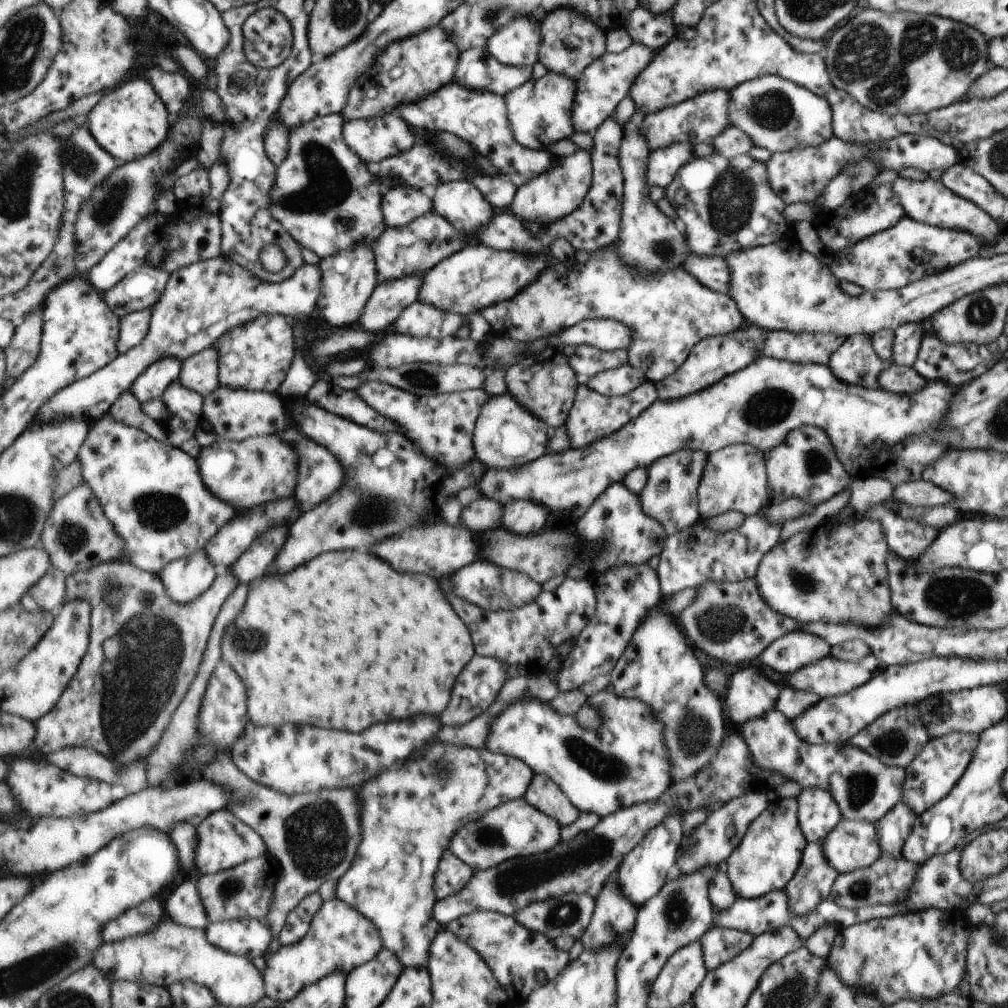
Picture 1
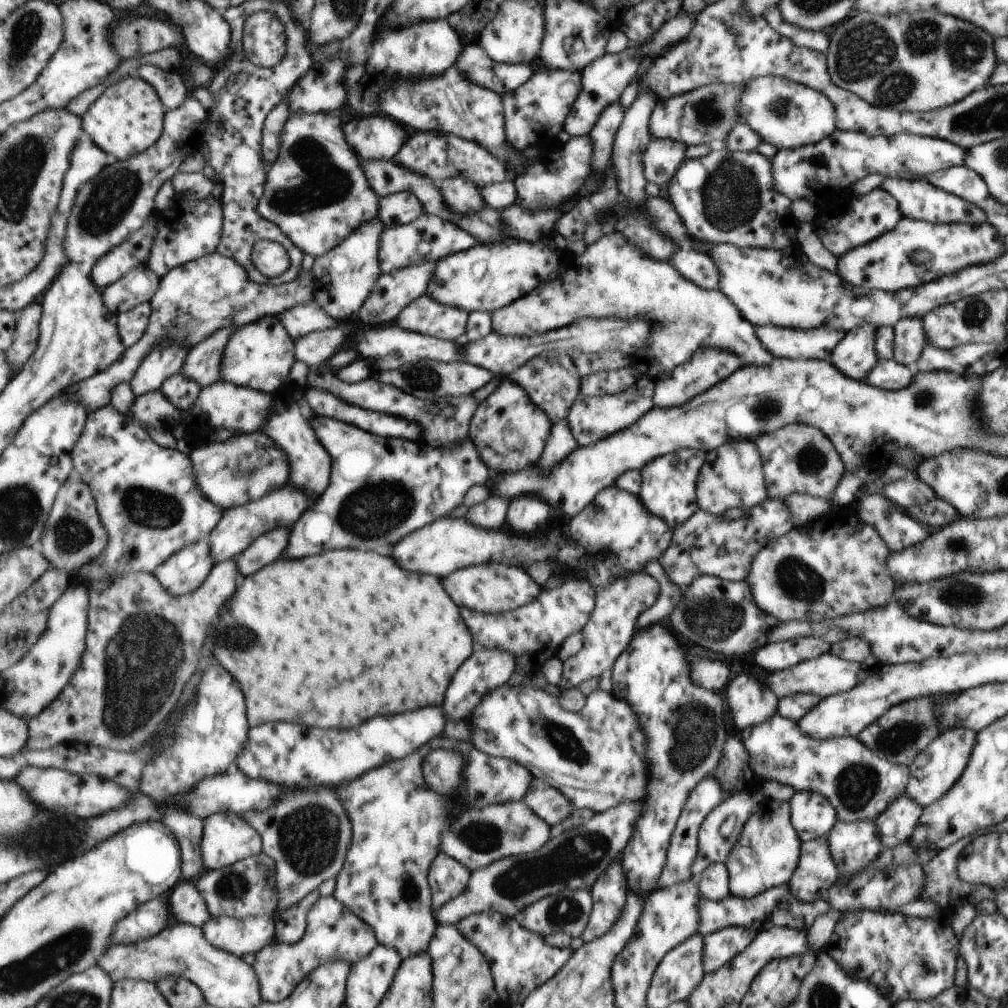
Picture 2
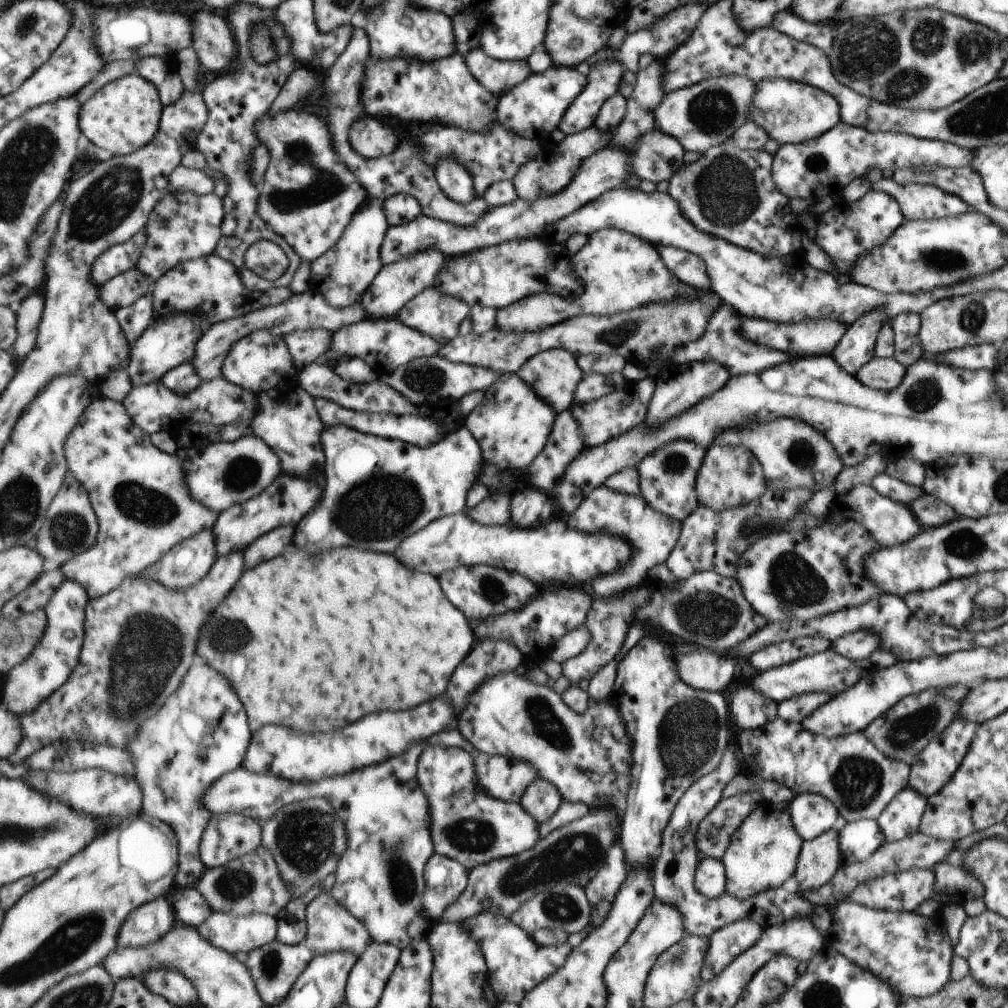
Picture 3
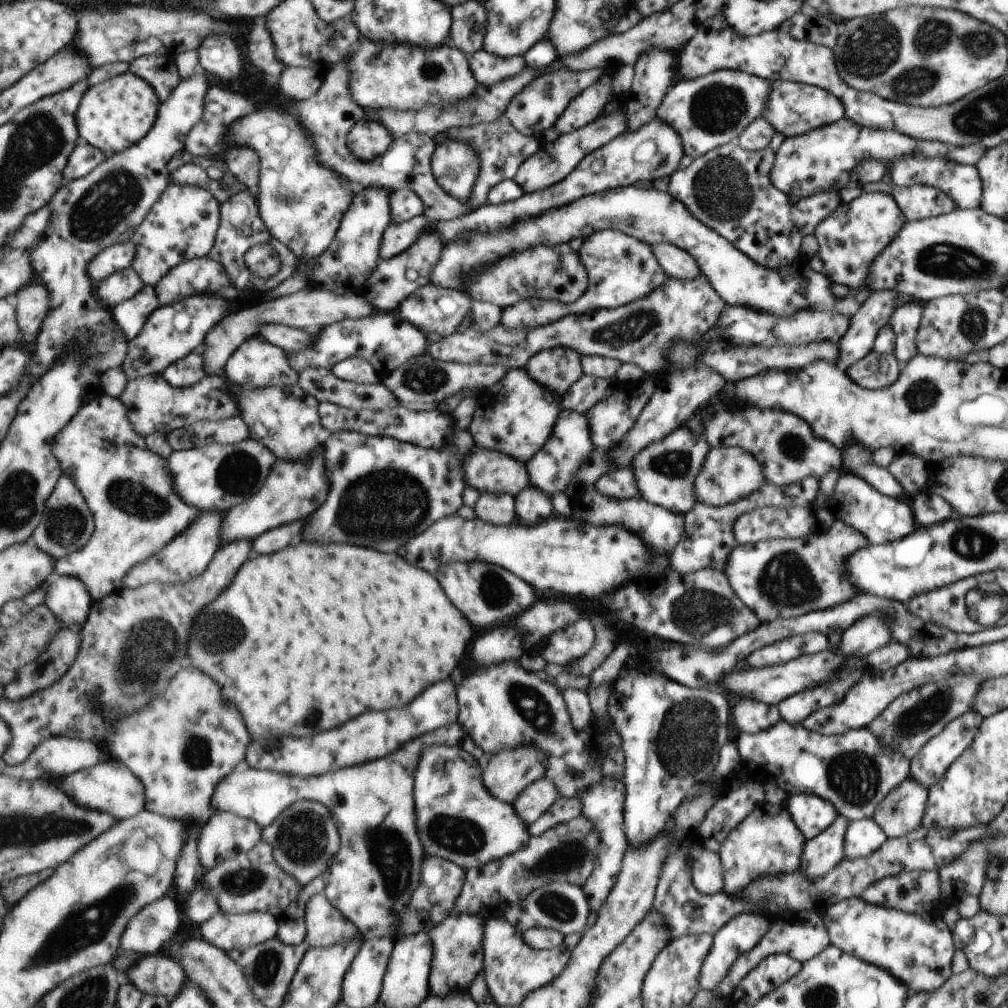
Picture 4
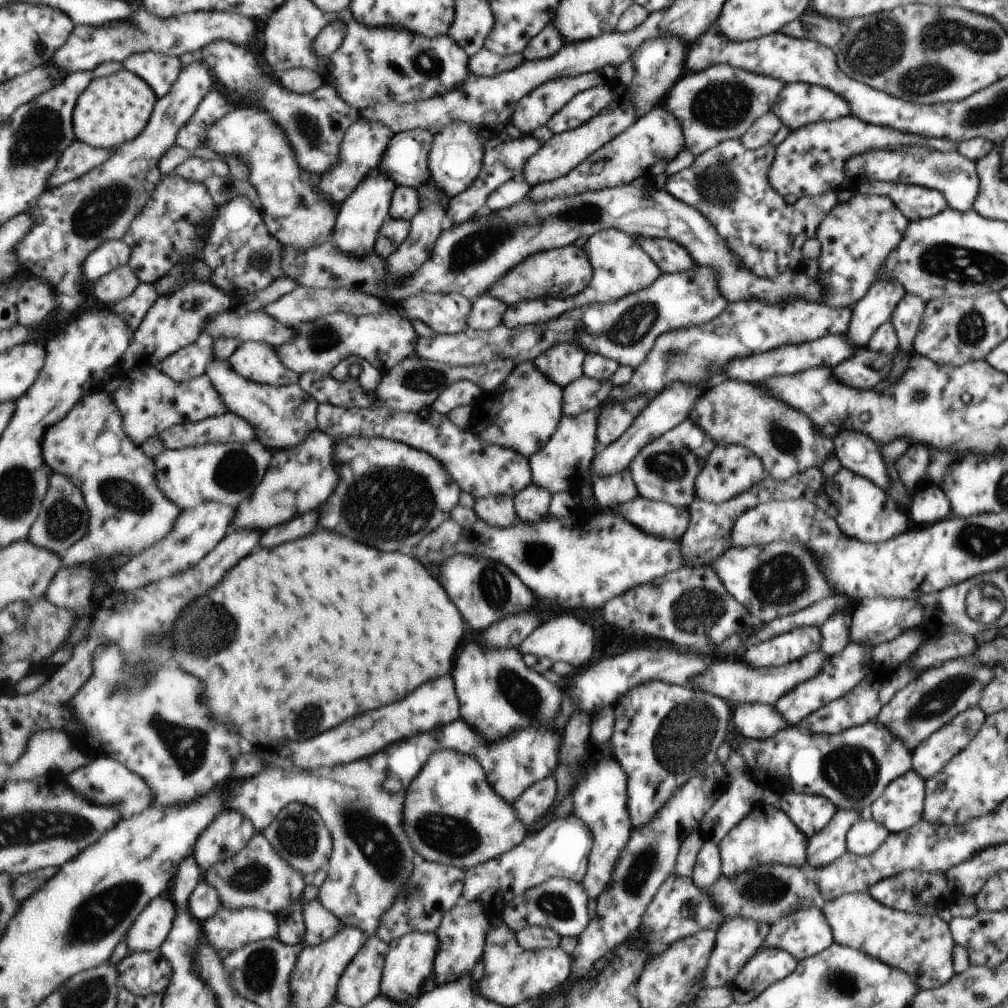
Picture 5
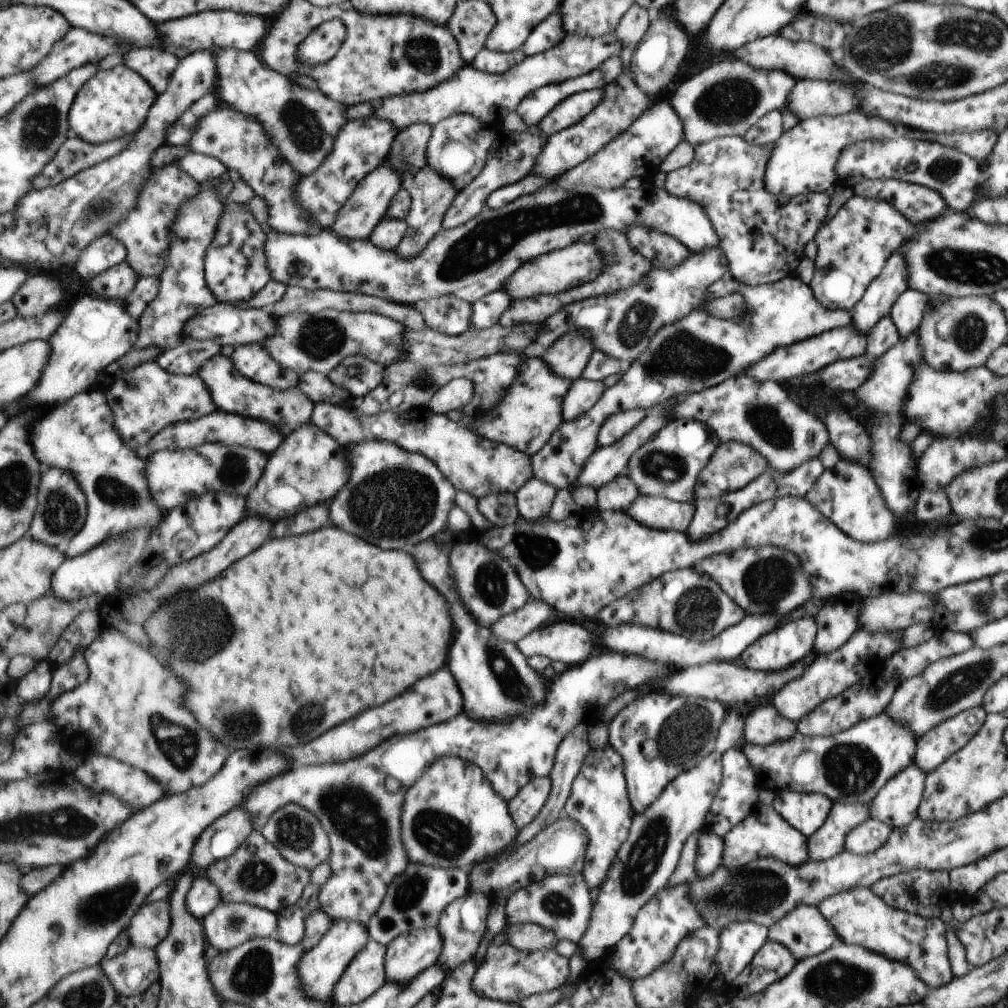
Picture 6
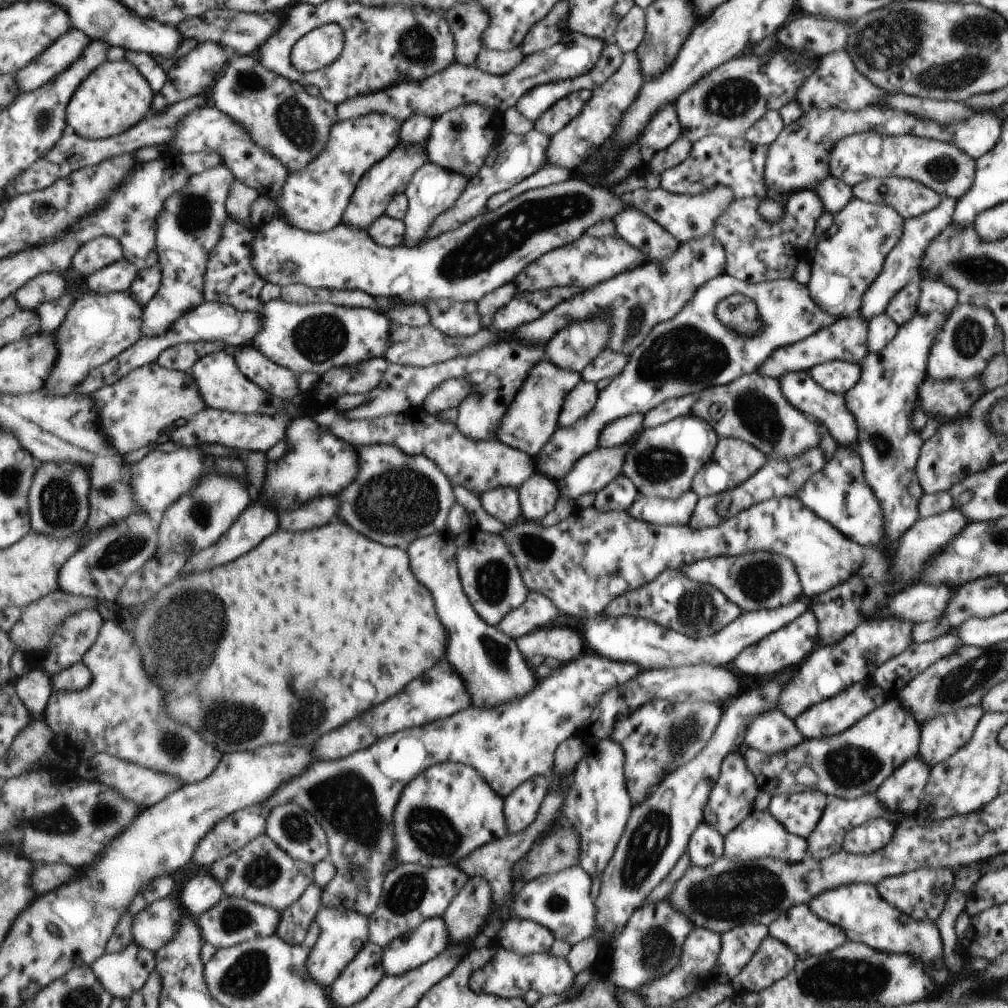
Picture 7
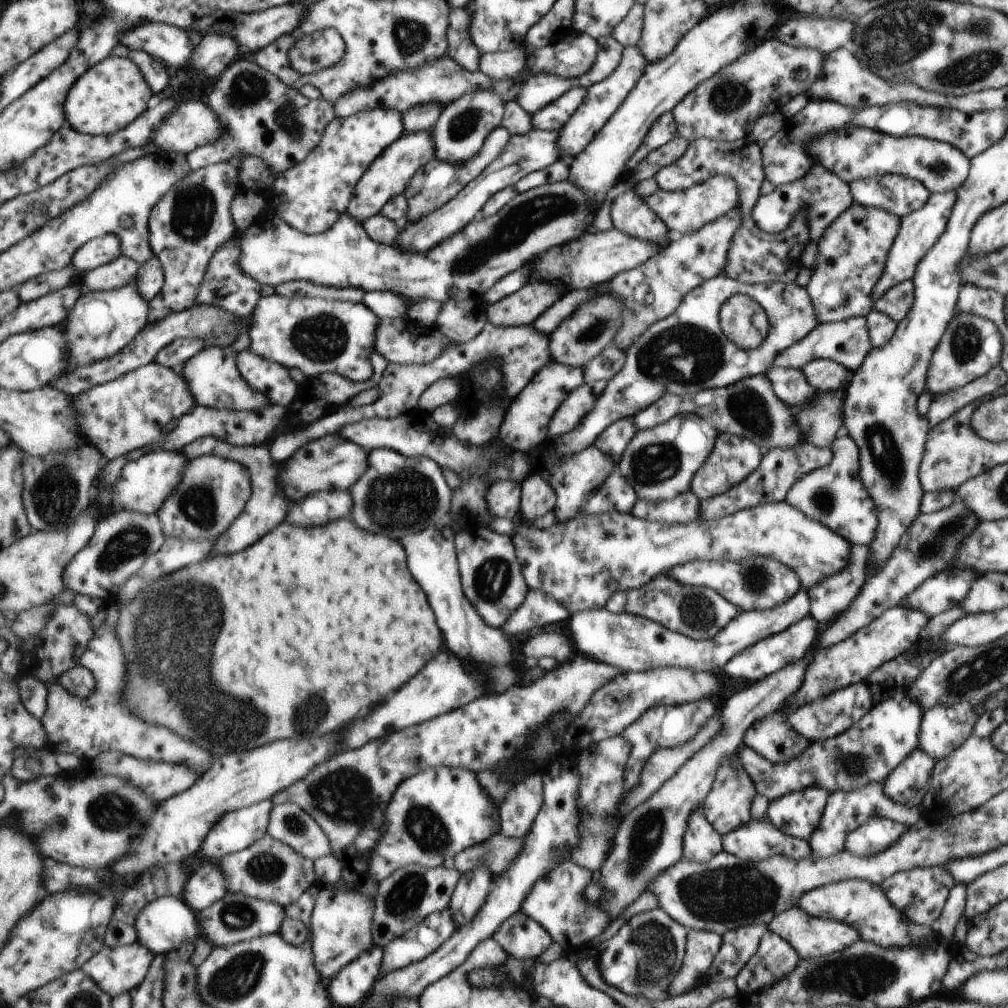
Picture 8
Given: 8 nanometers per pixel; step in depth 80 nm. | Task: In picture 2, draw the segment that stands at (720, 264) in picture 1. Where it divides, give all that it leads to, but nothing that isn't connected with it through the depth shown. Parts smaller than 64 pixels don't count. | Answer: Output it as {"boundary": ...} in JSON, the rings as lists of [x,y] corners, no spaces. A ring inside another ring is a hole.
{"boundary":[[[677,247],[669,263],[687,280],[707,290],[717,290],[719,271],[713,259],[695,248]]]}

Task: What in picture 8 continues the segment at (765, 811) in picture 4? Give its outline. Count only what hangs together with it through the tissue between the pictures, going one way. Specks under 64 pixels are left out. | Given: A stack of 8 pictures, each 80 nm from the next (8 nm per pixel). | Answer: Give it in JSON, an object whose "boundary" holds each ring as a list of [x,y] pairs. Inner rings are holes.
{"boundary":[[[765,817],[750,818],[721,837],[722,850],[744,861],[757,863],[775,855],[799,860],[813,854],[809,841],[787,835]]]}

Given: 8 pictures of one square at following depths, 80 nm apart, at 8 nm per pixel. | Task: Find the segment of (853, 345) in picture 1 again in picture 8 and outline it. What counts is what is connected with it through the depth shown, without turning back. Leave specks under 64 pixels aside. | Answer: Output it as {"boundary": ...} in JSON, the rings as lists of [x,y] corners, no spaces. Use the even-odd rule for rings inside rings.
{"boundary":[[[947,191],[943,194],[931,193],[926,204],[920,209],[900,217],[900,227],[888,250],[881,276],[879,276],[870,292],[872,306],[876,300],[884,295],[887,289],[912,278],[921,257],[935,244],[935,241],[945,230],[955,199],[956,193],[953,191]]]}

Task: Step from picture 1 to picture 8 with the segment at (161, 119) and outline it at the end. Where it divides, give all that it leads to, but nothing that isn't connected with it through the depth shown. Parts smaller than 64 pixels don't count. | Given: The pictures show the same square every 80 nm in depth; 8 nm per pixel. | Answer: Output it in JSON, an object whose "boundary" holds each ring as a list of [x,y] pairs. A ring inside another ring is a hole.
{"boundary":[[[110,56],[75,83],[65,104],[67,124],[88,135],[114,135],[134,123],[150,107],[154,95],[142,70],[128,56]]]}

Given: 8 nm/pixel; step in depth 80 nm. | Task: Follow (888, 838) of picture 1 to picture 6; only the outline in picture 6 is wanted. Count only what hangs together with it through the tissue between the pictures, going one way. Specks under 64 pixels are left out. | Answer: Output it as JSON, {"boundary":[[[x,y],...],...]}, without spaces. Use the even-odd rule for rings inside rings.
{"boundary":[[[914,764],[898,772],[871,799],[869,818],[882,821],[893,830],[917,818],[926,774]]]}

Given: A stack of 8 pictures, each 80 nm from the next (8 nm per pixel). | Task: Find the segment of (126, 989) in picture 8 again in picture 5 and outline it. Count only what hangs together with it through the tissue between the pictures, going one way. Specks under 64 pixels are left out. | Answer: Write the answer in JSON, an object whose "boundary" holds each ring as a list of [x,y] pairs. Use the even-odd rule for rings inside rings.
{"boundary":[[[161,950],[129,953],[118,965],[123,986],[137,995],[165,996],[170,988],[174,968]]]}

